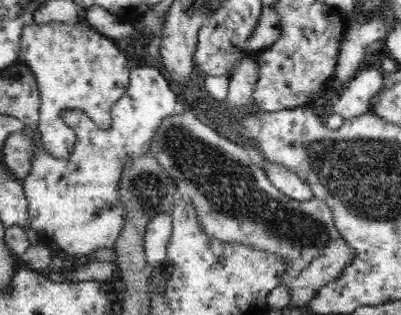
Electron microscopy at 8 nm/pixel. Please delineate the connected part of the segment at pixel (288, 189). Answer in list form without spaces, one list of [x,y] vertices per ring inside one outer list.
[[[269,163],[265,174],[269,181],[281,193],[297,201],[307,201],[313,198],[312,187],[305,183],[295,172],[280,164]]]

